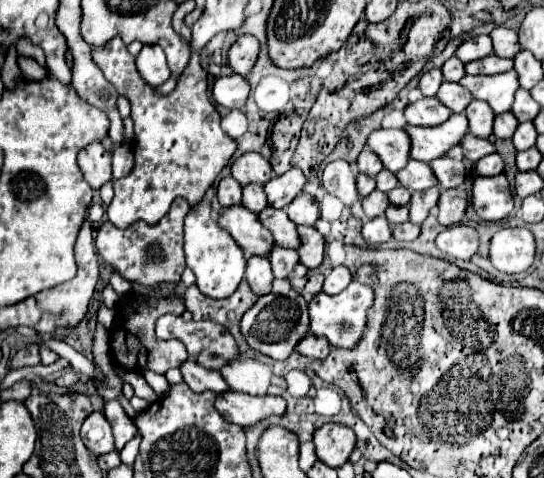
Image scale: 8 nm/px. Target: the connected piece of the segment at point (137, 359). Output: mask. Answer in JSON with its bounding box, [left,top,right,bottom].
[109,293,189,375]

